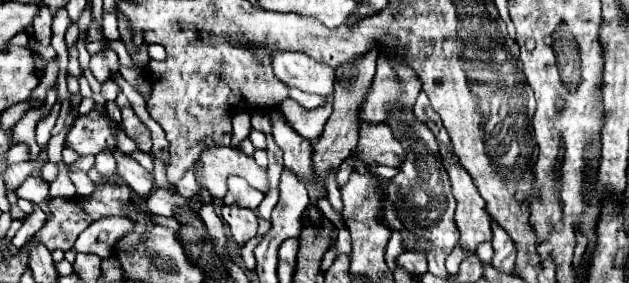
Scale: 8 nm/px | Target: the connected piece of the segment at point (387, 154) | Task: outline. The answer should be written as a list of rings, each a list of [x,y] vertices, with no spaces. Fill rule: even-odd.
[[[361,123],[359,129],[359,145],[357,151],[361,159],[369,165],[391,165],[397,167],[405,159],[405,151],[401,149],[401,143],[395,139],[391,127],[387,125],[369,125]]]

